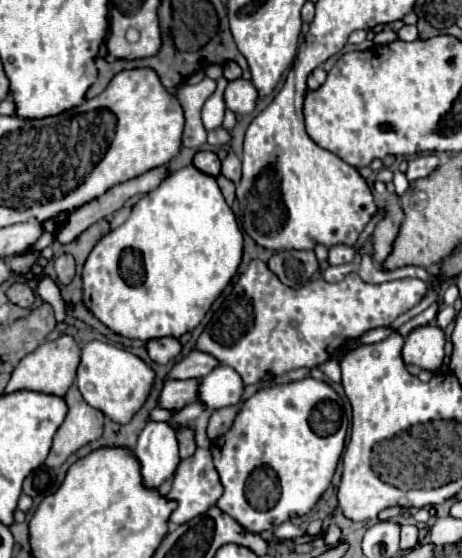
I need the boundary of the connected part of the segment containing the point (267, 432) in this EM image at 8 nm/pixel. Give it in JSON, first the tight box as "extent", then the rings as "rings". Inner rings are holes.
{"extent":[211,378,345,534],"rings":[[[303,378],[259,390],[243,404],[229,432],[211,444],[225,488],[217,506],[255,534],[307,514],[331,484],[345,446],[345,432],[339,396],[323,380]],[[261,466],[265,468],[265,498],[247,498],[249,476]]]}

